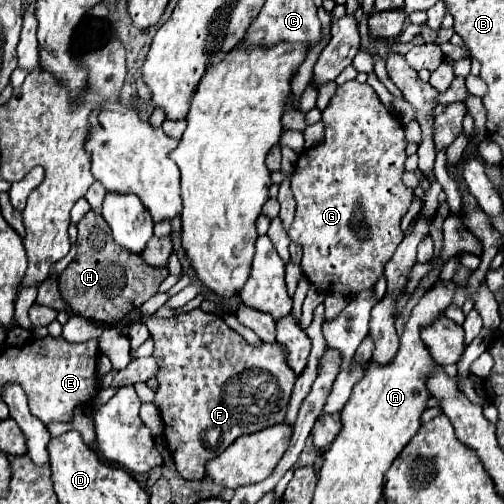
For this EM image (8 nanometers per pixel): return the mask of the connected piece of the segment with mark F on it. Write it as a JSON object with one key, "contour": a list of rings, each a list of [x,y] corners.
{"contour":[[[192,309],[188,313],[146,321],[150,335],[154,337],[152,357],[160,359],[156,405],[164,419],[164,441],[176,461],[176,471],[184,479],[202,479],[204,463],[218,457],[228,445],[232,445],[244,433],[256,433],[276,423],[282,423],[288,411],[296,375],[286,363],[286,351],[280,343],[260,343],[252,347],[238,331],[230,329],[214,313]]]}

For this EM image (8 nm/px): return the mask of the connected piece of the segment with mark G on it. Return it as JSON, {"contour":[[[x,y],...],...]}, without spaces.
{"contour":[[[346,81],[340,85],[322,111],[324,139],[300,153],[294,175],[292,193],[296,199],[294,223],[288,229],[288,237],[302,245],[302,271],[312,285],[326,293],[342,293],[354,297],[358,291],[368,291],[382,277],[382,267],[396,251],[404,233],[400,221],[412,203],[412,189],[402,183],[406,161],[406,137],[400,119],[378,99],[376,91],[368,83]]]}

